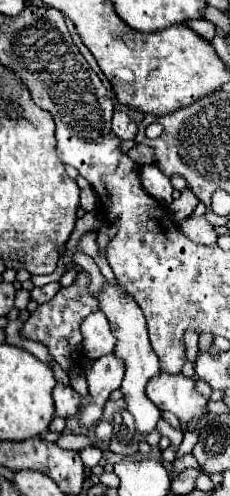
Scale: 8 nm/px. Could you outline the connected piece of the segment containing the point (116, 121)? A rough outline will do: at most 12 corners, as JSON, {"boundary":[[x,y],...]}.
{"boundary":[[114,111],[112,131],[118,139],[134,139],[136,123]]}

